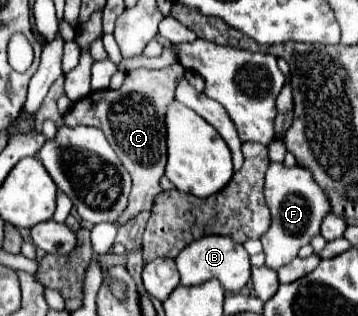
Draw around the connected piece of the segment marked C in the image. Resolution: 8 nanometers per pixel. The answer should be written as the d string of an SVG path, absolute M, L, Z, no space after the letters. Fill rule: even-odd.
M169 65L157 71L147 71L147 69L129 71L121 89L93 91L81 101L73 103L69 113L63 115L63 123L69 127L77 127L77 125L99 127L105 133L109 145L121 157L123 165L127 167L133 179L127 211L119 217L117 225L125 225L141 211L151 211L155 197L161 193L159 179L163 177L165 163L167 163L165 109L167 109L167 103L171 103L175 97L175 83L179 81L181 73L183 69L179 65ZM135 107L139 107L141 113L135 111Z

